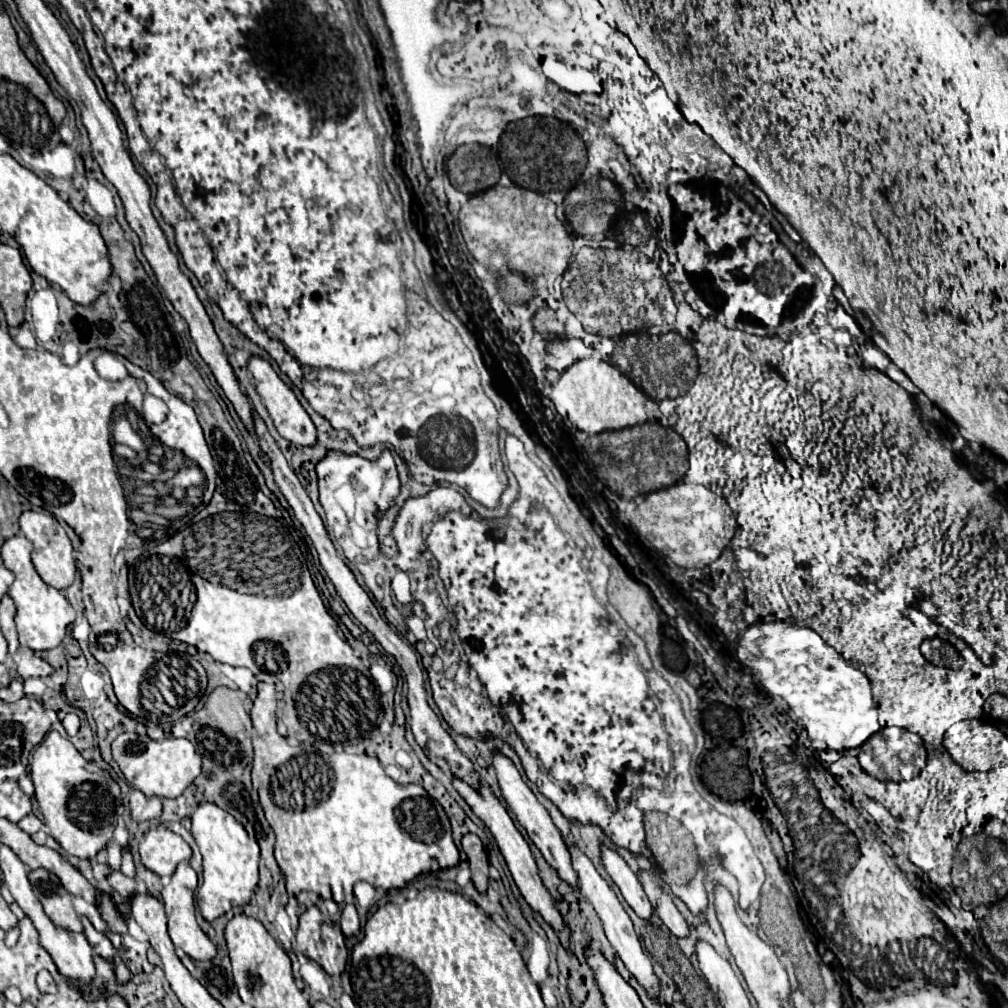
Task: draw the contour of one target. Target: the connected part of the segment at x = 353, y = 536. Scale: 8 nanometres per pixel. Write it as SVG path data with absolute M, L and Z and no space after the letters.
M328 449L326 455L316 463L320 503L326 511L326 521L332 527L336 541L344 549L344 555L364 575L366 585L372 593L384 593L382 573L384 555L378 549L376 537L376 515L392 505L398 495L400 481L394 459L388 449L382 449L378 459L364 459L360 455L348 455L338 449Z

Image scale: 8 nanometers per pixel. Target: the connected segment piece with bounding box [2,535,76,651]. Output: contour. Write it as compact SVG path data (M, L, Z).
M14 535L4 541L2 559L4 565L16 575L14 583L8 589L8 595L16 605L16 627L18 627L20 645L30 647L32 651L44 651L44 649L54 649L62 643L66 635L66 627L76 619L76 613L62 595L62 591L46 585L42 577L36 573L30 561L30 551L32 551L32 543L24 535Z

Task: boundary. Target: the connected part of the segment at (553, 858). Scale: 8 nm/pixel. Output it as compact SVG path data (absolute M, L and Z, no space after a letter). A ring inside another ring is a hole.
M494 755L494 767L496 767L498 783L500 783L500 789L502 789L502 795L504 795L506 803L508 803L508 807L512 809L512 813L516 815L516 819L520 821L520 825L526 829L526 833L528 833L528 837L534 841L534 845L542 851L546 863L548 863L548 865L558 873L558 877L560 877L562 881L566 881L572 889L580 889L580 887L578 887L578 885L580 885L580 879L578 879L578 873L576 873L574 867L572 867L570 849L568 849L568 845L564 843L564 839L562 839L558 827L552 823L552 819L550 819L548 811L544 809L544 805L538 803L538 799L534 797L534 793L530 791L530 787L522 781L518 769L512 765L510 759L506 759L506 757L502 757L502 755Z

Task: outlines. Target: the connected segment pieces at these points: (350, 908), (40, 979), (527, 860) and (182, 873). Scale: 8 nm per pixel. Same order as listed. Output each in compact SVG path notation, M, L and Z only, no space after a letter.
M354 903L344 905L342 909L339 926L346 937L356 937L360 935L360 919Z
M41 970L38 973L36 984L40 993L56 993L56 983L47 970Z
M452 779L452 783L454 783L456 791L464 797L464 801L472 807L474 815L478 815L478 817L486 823L486 827L490 829L490 833L494 835L494 839L496 839L496 843L498 843L498 847L500 847L500 853L504 855L506 865L508 865L508 869L510 869L510 873L512 873L512 877L514 877L514 881L516 881L516 885L518 885L522 897L526 899L526 903L528 903L528 905L532 907L532 911L538 913L548 925L552 925L552 929L556 931L560 943L562 943L564 947L570 947L568 925L562 921L560 911L556 909L556 901L552 899L552 895L548 893L548 889L546 889L544 883L542 883L542 877L540 877L540 871L538 871L538 865L536 865L536 861L534 861L534 855L532 855L532 851L530 851L528 841L526 841L526 839L522 837L522 833L516 829L514 821L510 819L508 811L504 809L504 805L502 805L502 803L492 795L492 791L490 791L488 787L484 787L484 785L482 785L480 791L476 791L476 789L472 789L470 785L464 785L462 781Z
M180 863L176 867L176 873L172 875L172 881L162 889L162 901L166 907L166 917L168 917L168 933L170 939L176 947L180 947L190 959L194 961L208 961L216 955L214 943L208 939L208 935L200 929L196 923L196 907L194 907L194 889L198 886L198 876L196 871L190 867L190 863Z

